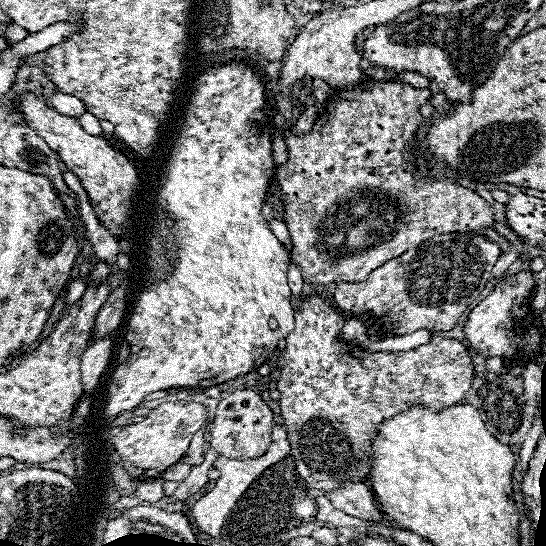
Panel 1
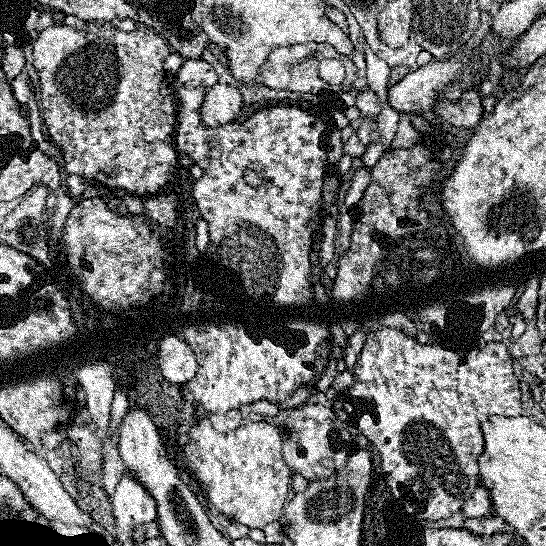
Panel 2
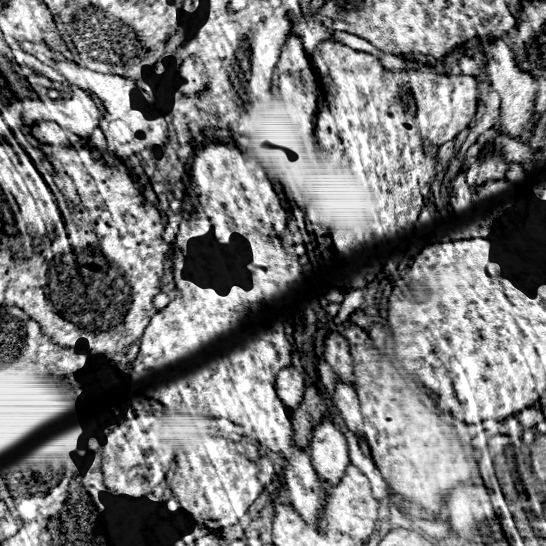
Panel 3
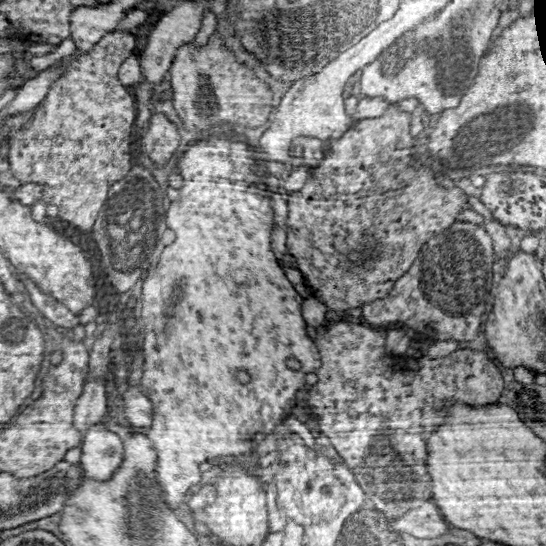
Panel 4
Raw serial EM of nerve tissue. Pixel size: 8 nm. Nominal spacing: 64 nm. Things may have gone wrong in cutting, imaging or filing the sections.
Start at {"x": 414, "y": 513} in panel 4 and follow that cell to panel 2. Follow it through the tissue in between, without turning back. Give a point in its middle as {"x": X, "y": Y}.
{"x": 479, "y": 504}

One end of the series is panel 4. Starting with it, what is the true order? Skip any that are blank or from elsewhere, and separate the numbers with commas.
4, 1, 3, 2

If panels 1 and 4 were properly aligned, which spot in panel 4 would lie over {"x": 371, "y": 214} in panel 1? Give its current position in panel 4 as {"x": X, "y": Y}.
{"x": 370, "y": 245}

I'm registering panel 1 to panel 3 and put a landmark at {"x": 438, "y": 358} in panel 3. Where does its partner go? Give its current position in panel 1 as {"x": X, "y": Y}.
{"x": 9, "y": 323}

